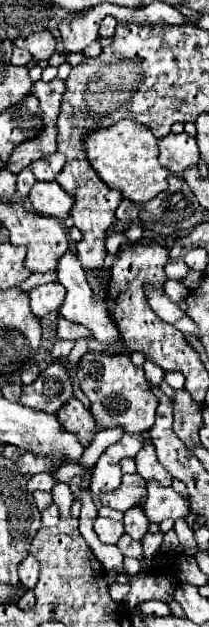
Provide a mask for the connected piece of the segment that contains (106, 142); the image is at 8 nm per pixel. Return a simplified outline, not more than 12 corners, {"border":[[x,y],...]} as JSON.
{"border":[[119,120],[83,138],[97,176],[143,204],[167,190],[151,130]]}

